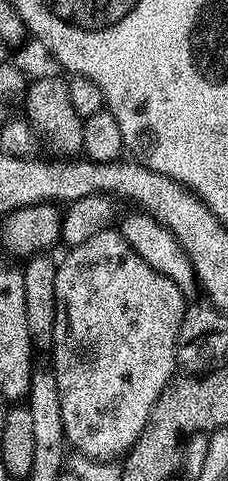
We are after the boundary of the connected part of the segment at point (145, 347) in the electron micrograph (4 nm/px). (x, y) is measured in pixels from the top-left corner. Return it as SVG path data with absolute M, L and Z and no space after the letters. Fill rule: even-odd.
M115 228L101 229L99 233L86 239L86 243L71 246L67 252L64 261L62 257L56 267L56 322L52 332L50 350L50 356L52 356L50 368L56 376L58 395L62 403L62 427L66 431L69 446L73 450L77 449L75 452L79 456L88 457L90 461L112 463L123 458L135 445L138 435L142 435L142 427L146 427L146 419L150 415L158 395L162 395L162 391L177 372L178 327L182 327L186 298L182 291L178 291L178 287L174 287L174 283L170 283L170 279L166 279L166 275L158 275L158 271L154 271L154 267L150 267L150 263L146 263L146 259L142 259L142 255L138 255L138 251L134 251L134 247L130 247L130 243L126 243L126 239L122 239L122 235Z

